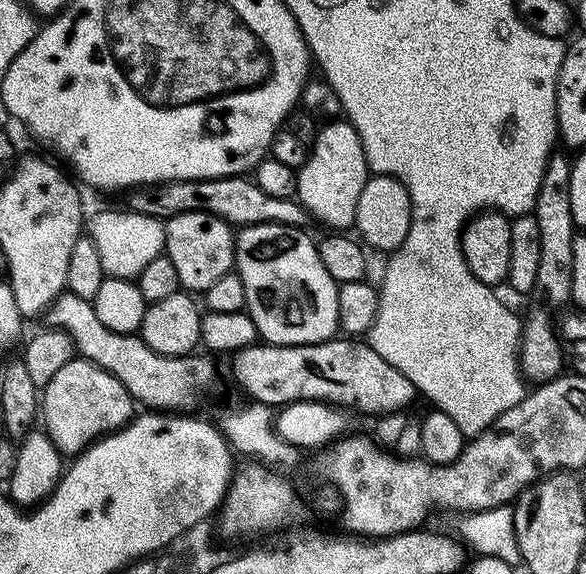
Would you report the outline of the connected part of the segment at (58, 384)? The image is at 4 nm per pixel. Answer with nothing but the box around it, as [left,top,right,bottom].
[40,357,136,457]

